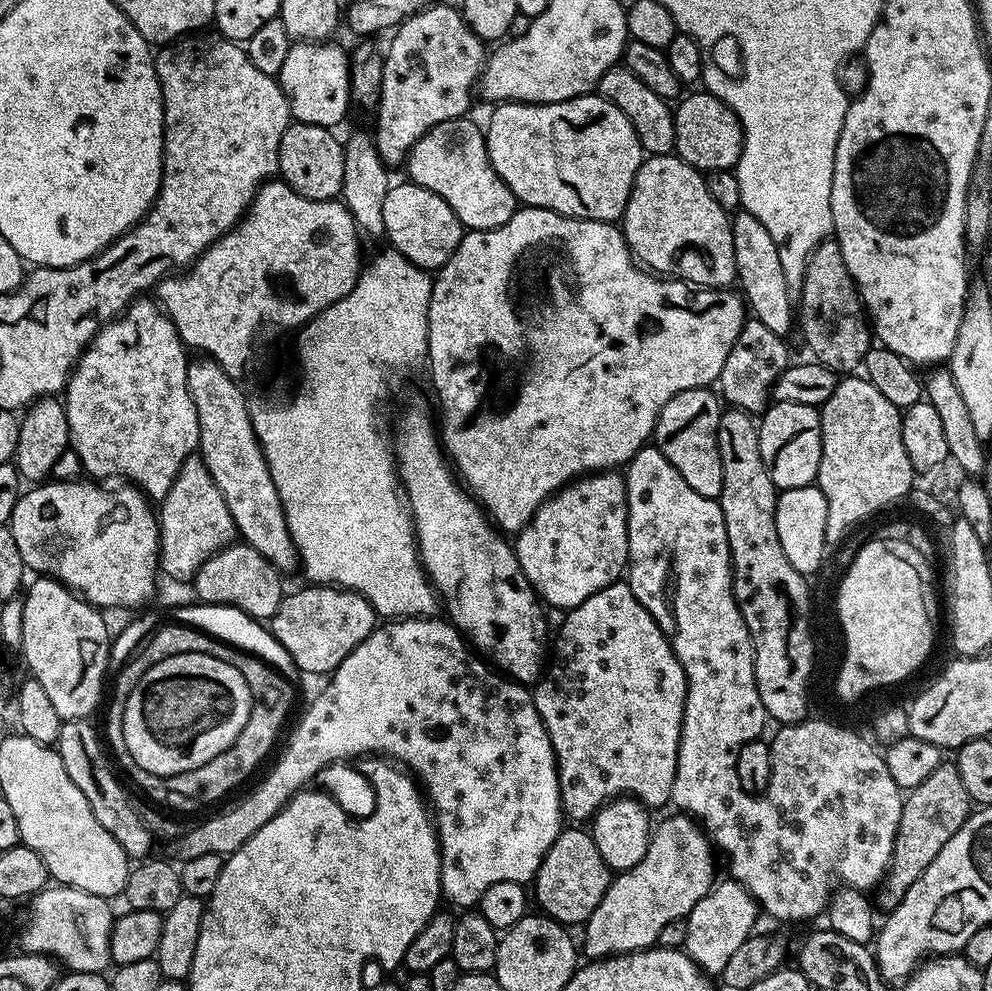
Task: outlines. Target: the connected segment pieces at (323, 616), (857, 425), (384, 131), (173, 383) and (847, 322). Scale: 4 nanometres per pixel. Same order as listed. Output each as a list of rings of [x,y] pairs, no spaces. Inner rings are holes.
[[[335,586],[304,587],[308,588],[300,588],[297,592],[289,591],[281,600],[278,610],[272,615],[270,631],[286,650],[286,654],[290,654],[290,658],[301,673],[309,672],[312,676],[323,677],[325,674],[335,672],[336,667],[378,627],[378,617],[374,606],[370,606],[370,602],[357,592]]]
[[[863,375],[841,379],[819,413],[822,458],[816,484],[828,503],[826,545],[834,546],[879,508],[903,496],[905,499],[914,487],[914,473],[910,458],[906,458],[906,446],[902,446],[901,409],[892,405]]]
[[[440,2],[433,3],[432,7],[424,8],[402,21],[391,36],[392,41],[389,42],[388,48],[386,44],[384,52],[380,102],[374,109],[374,139],[382,162],[395,166],[405,163],[409,150],[414,146],[414,142],[418,142],[418,138],[422,138],[422,134],[447,120],[461,119],[467,113],[464,111],[472,104],[472,92],[474,96],[474,89],[486,63],[486,44],[476,37],[474,30],[470,30],[459,7],[451,8],[450,5]]]
[[[137,298],[133,300],[132,303],[128,305],[127,312],[123,313],[123,315],[121,315],[119,318],[110,321],[109,324],[103,325],[103,327],[101,327],[100,331],[97,332],[96,337],[94,337],[92,341],[89,342],[87,348],[84,349],[84,352],[80,356],[80,360],[76,363],[76,367],[72,370],[72,375],[68,377],[68,386],[62,393],[62,403],[64,409],[66,410],[66,418],[68,419],[68,443],[70,445],[71,451],[78,454],[81,469],[83,469],[85,473],[89,472],[89,474],[87,473],[89,477],[100,478],[96,476],[121,476],[121,478],[124,479],[121,481],[131,482],[133,485],[135,485],[135,487],[139,488],[145,496],[148,497],[149,501],[160,502],[163,499],[167,491],[170,490],[170,486],[174,485],[174,480],[176,477],[178,477],[178,470],[181,469],[182,464],[186,462],[188,456],[193,455],[193,453],[195,453],[200,447],[200,435],[198,434],[198,410],[194,410],[194,398],[190,398],[190,390],[188,389],[189,359],[189,353],[186,351],[184,343],[181,342],[180,335],[176,333],[175,326],[170,322],[170,318],[164,313],[164,311],[162,311],[159,303],[157,303],[155,299]]]
[[[835,238],[820,241],[808,259],[806,278],[798,297],[798,328],[804,331],[805,342],[816,355],[815,363],[825,364],[837,374],[855,373],[863,365],[868,349],[873,347],[874,336],[864,301],[850,270],[846,270],[846,258],[842,258],[840,243]]]

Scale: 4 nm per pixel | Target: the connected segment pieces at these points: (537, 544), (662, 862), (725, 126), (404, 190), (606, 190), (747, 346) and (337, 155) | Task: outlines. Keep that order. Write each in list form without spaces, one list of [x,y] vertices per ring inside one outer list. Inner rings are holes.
[[[616,470],[593,472],[565,484],[538,506],[521,532],[515,533],[514,547],[526,578],[545,605],[571,610],[586,602],[590,594],[617,583],[628,563],[628,503],[623,475]]]
[[[687,814],[675,815],[666,817],[661,824],[657,823],[653,827],[646,855],[642,862],[638,862],[638,866],[613,875],[611,886],[606,890],[602,902],[598,902],[598,910],[594,910],[594,914],[590,914],[590,918],[582,925],[582,952],[583,955],[584,952],[588,955],[585,957],[603,960],[605,956],[621,952],[639,952],[641,948],[653,947],[659,941],[662,929],[669,922],[687,918],[696,903],[712,889],[712,875],[716,872],[716,864],[712,861],[713,845],[693,817]]]
[[[699,91],[690,93],[688,97],[685,95],[675,105],[675,155],[685,160],[691,168],[699,168],[704,174],[723,168],[735,169],[736,163],[740,161],[740,155],[744,152],[744,128],[734,110],[726,106],[726,102],[722,102],[712,92]]]
[[[411,182],[404,184],[393,183],[386,194],[386,203],[382,206],[383,235],[388,235],[388,240],[395,251],[400,252],[414,266],[425,270],[439,270],[458,250],[460,239],[465,234],[465,227],[460,219],[430,190]]]
[[[589,94],[553,104],[500,102],[493,108],[496,109],[486,123],[488,157],[521,205],[545,208],[579,220],[616,222],[623,217],[634,178],[646,153],[638,142],[638,134],[634,134],[634,126],[630,126],[618,106],[599,94]]]
[[[755,318],[745,319],[744,328],[730,350],[730,358],[726,358],[726,366],[722,366],[718,381],[719,391],[731,407],[753,414],[763,413],[769,407],[774,382],[790,363],[788,348],[784,343],[785,337],[774,334],[774,330],[762,326],[762,322]]]
[[[299,122],[289,123],[288,128],[282,134],[282,142],[278,146],[279,175],[284,183],[306,198],[314,198],[315,200],[337,199],[342,190],[342,174],[346,174],[346,166],[344,165],[344,146],[341,137],[336,137],[336,134],[333,129],[322,126]]]

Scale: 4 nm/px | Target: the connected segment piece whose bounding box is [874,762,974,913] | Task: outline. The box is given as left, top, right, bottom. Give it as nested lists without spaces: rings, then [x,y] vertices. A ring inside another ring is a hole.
[[[942,762],[922,786],[911,789],[904,796],[902,818],[898,822],[898,834],[894,842],[892,860],[888,864],[887,873],[874,896],[877,909],[884,908],[885,913],[896,909],[906,898],[906,890],[922,878],[926,866],[938,858],[938,850],[958,834],[958,830],[967,822],[974,805],[966,794],[966,786],[962,784],[962,774],[958,774],[955,763]]]

